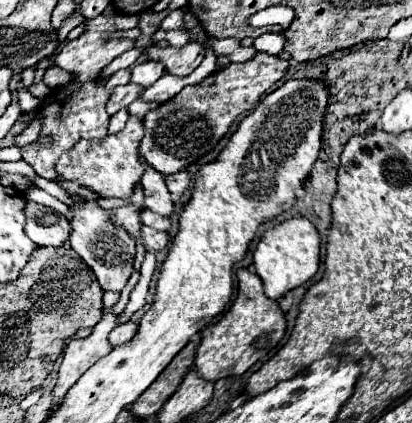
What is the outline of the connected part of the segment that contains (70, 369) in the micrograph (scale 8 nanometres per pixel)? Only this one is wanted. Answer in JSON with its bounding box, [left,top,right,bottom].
[53,314,117,406]

